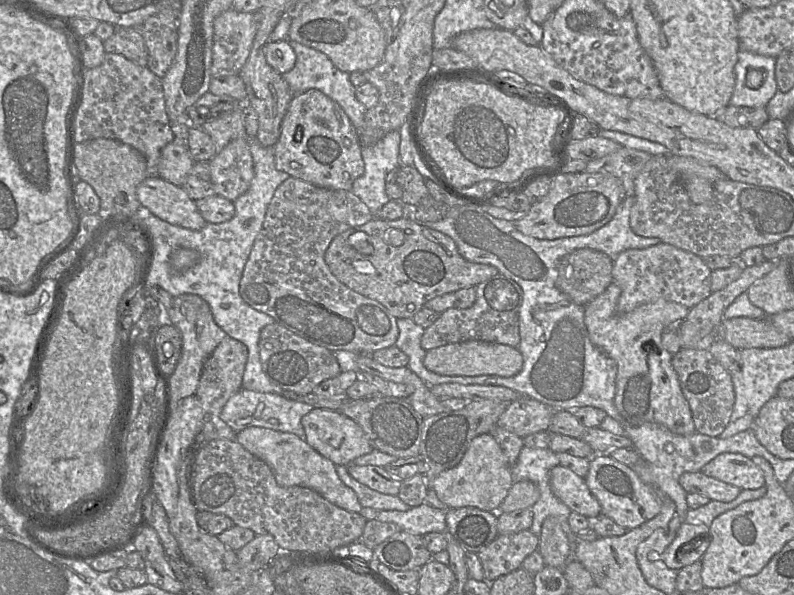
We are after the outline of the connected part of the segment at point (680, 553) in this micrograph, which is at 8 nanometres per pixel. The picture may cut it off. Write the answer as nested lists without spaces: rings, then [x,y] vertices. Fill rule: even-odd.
[[[683,522],[673,542],[662,554],[662,560],[670,569],[680,570],[702,560],[711,543],[710,529],[705,524]]]

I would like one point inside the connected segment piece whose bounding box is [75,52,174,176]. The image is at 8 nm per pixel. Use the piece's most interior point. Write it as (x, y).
(122, 100)

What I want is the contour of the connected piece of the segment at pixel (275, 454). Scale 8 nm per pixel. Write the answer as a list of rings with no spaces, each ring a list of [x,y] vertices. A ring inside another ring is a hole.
[[[251,426],[237,432],[236,441],[270,467],[278,485],[310,488],[344,510],[356,513],[363,510],[355,491],[340,479],[336,465],[313,449],[306,439],[293,433]]]

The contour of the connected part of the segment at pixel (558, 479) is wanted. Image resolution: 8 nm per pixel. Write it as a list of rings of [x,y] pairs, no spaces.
[[[555,466],[550,471],[550,484],[555,496],[572,511],[586,517],[602,513],[598,500],[591,493],[585,478],[565,466]]]

